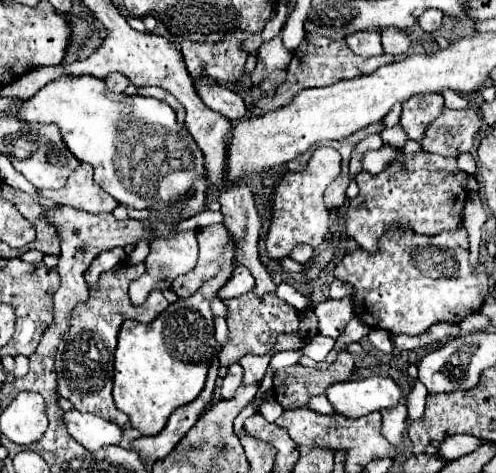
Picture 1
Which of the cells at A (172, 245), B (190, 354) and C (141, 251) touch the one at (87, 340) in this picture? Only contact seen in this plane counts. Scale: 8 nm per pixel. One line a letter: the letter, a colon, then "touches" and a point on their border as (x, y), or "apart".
A: touches (148, 293)
B: touches (114, 359)
C: touches (136, 265)

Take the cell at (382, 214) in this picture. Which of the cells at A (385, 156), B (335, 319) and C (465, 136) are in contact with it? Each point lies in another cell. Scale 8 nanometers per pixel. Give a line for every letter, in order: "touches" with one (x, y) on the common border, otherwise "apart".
A: touches (384, 167)
B: apart
C: touches (438, 154)

